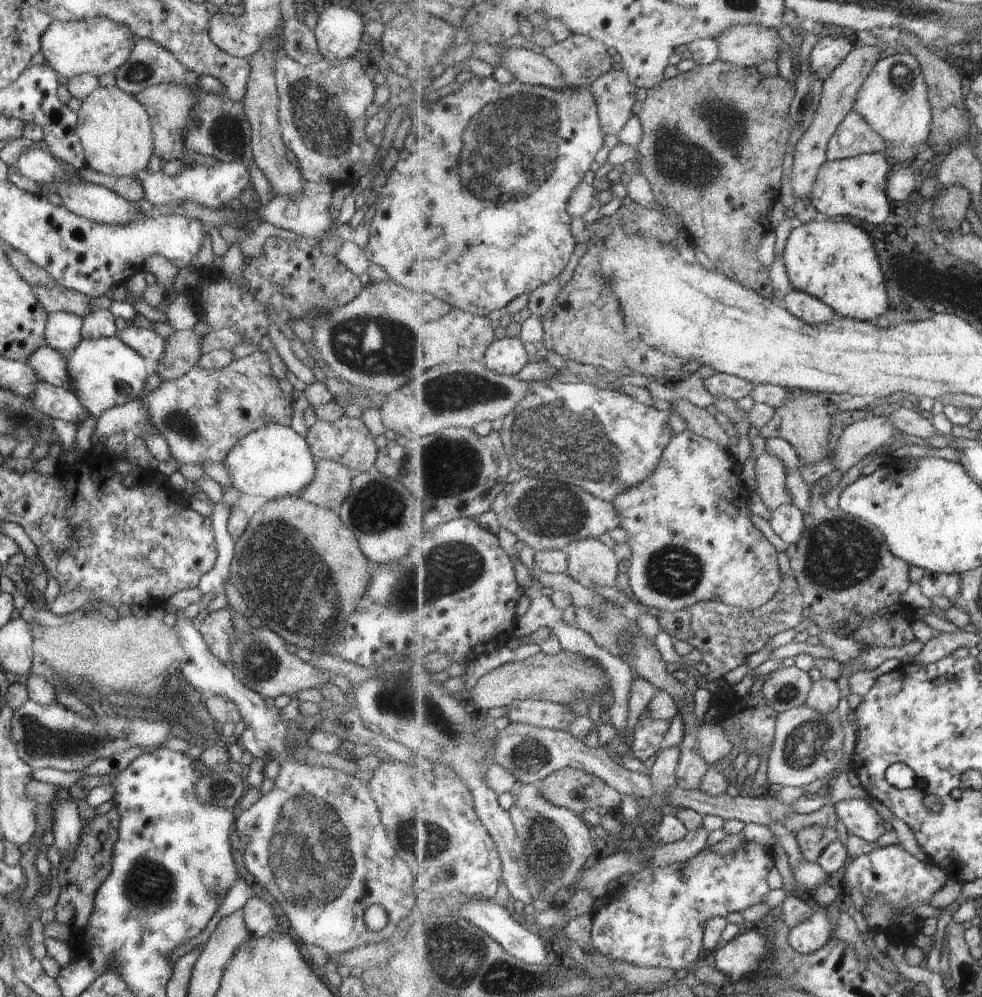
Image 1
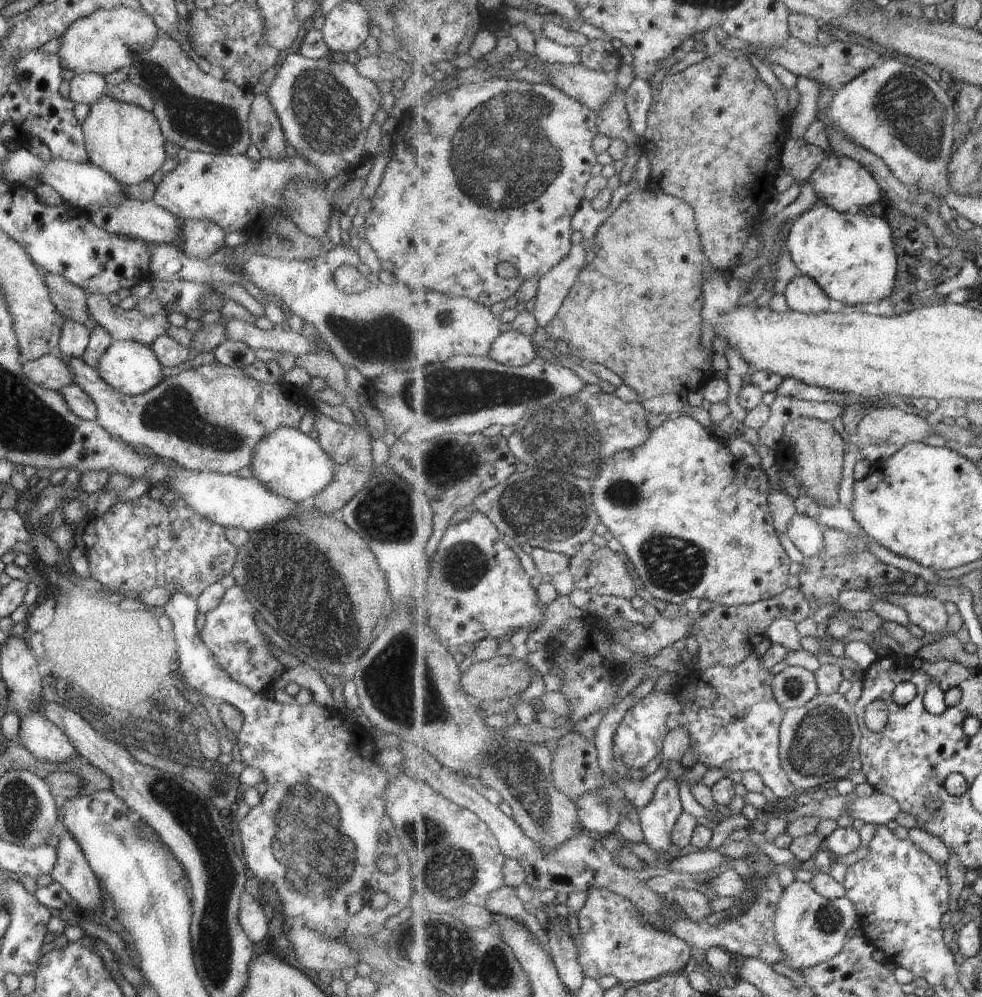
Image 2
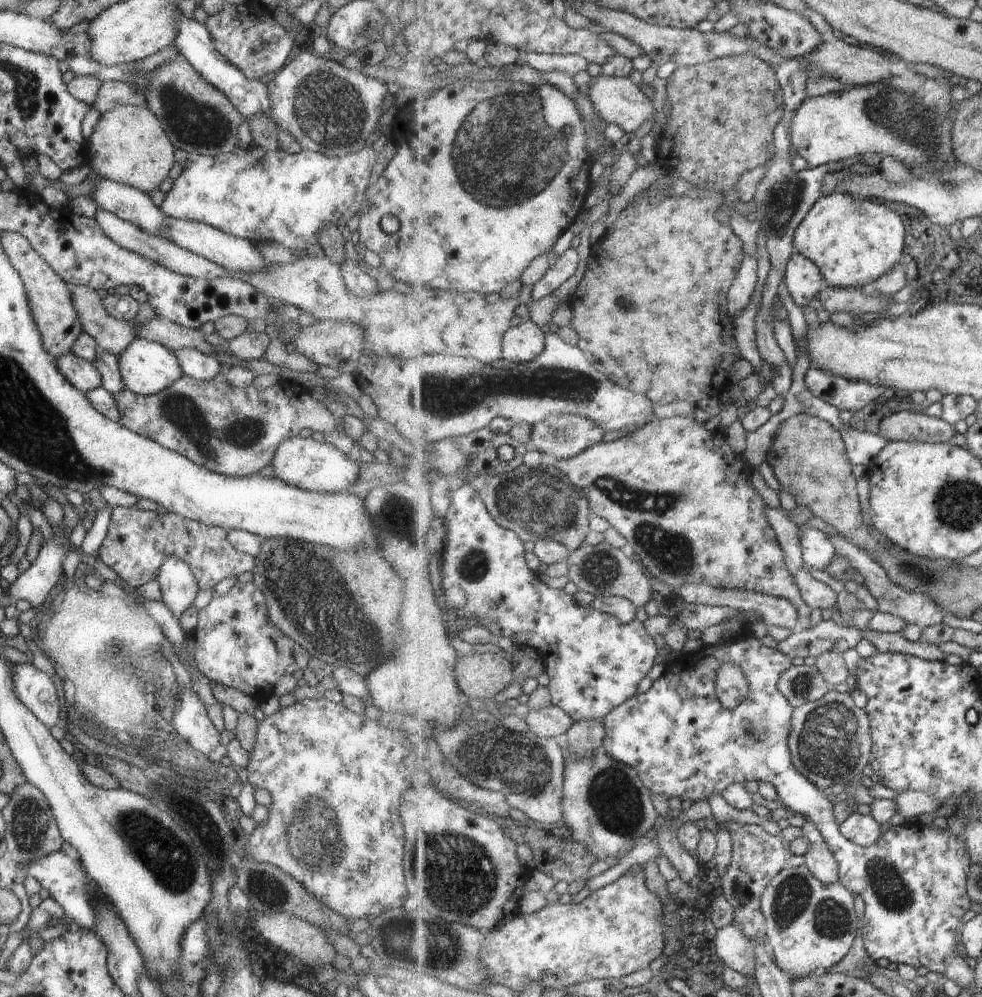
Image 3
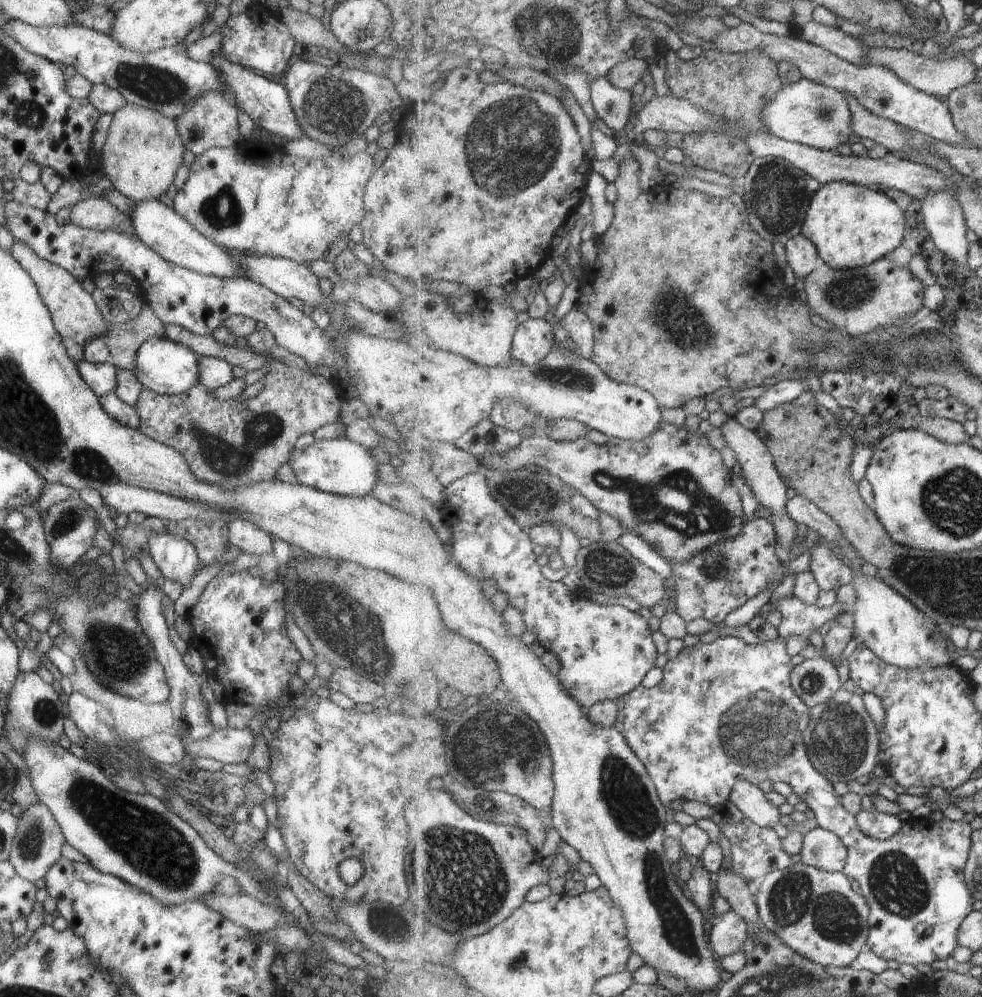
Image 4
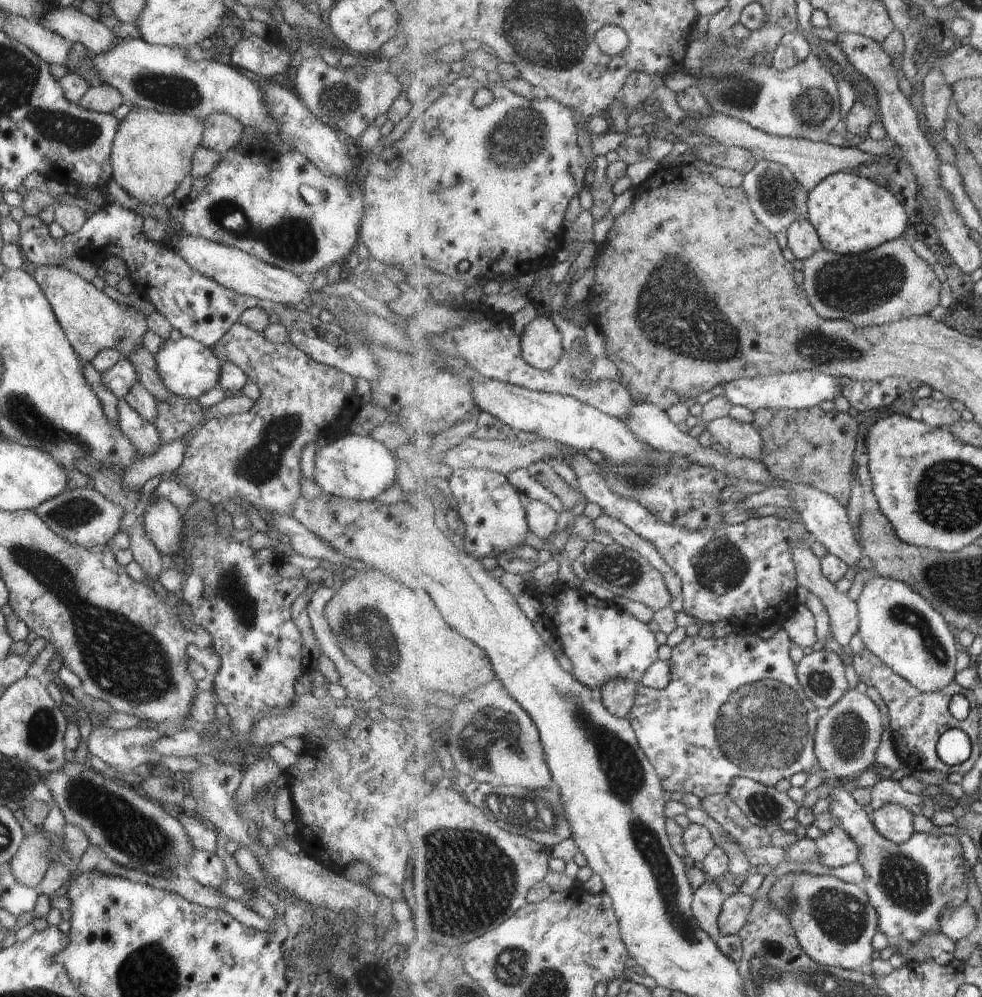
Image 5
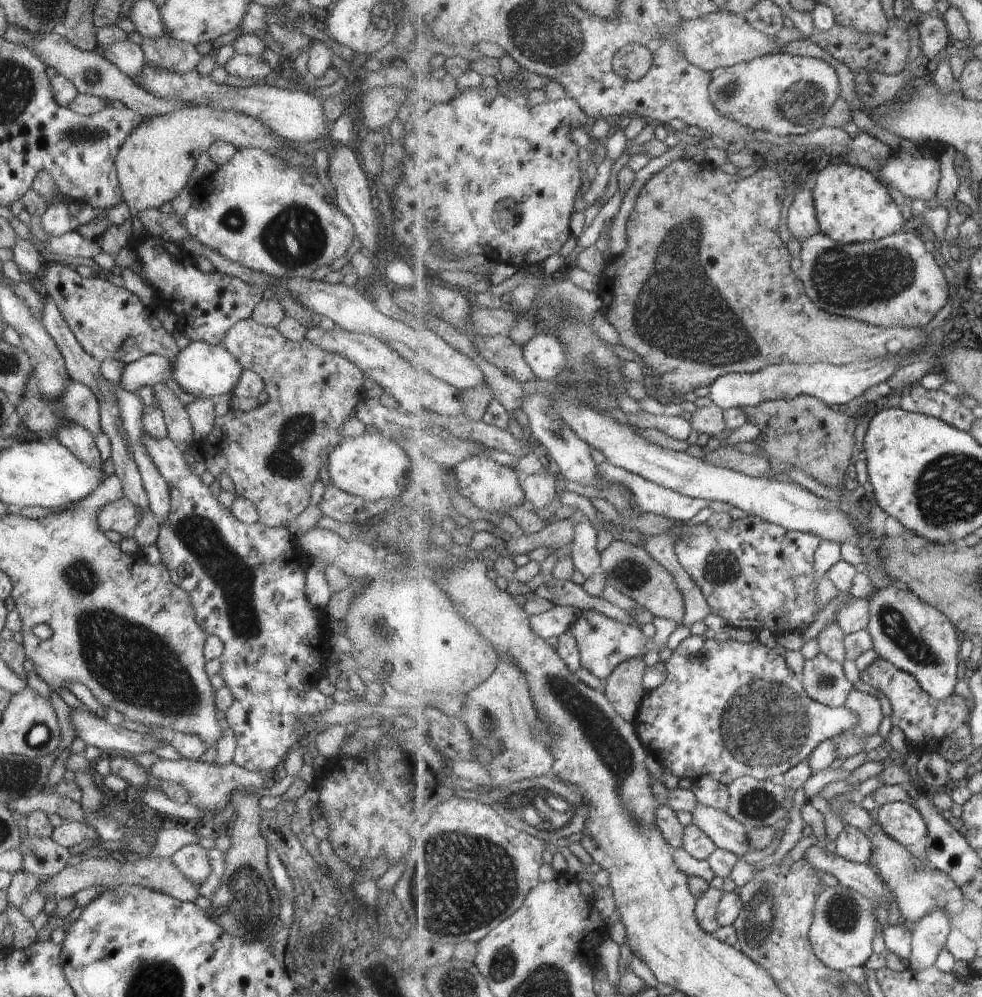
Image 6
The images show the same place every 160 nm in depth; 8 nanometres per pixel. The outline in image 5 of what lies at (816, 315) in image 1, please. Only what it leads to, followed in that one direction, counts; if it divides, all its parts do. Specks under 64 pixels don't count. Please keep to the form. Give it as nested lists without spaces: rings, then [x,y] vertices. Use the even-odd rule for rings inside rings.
[[[808,217],[799,218],[791,224],[787,232],[788,248],[794,256],[803,262],[811,258],[819,248],[822,248],[820,234],[816,225]]]

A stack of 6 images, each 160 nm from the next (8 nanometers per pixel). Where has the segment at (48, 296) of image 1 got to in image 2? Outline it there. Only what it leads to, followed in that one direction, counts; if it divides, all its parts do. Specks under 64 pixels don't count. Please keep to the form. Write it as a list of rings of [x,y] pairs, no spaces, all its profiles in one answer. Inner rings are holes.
[[[97,294],[87,295],[87,314],[114,341],[135,340],[150,345],[157,336],[167,334],[171,326],[162,310],[156,314],[143,314],[137,307],[125,311],[111,306],[105,296],[95,295]]]

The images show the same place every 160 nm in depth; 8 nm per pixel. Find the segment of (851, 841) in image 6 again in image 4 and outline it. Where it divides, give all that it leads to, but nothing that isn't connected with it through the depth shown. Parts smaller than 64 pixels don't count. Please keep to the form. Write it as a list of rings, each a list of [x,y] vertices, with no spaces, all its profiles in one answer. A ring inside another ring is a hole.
[[[820,827],[804,835],[801,861],[808,866],[831,873],[842,873],[848,862],[849,850],[835,832]]]

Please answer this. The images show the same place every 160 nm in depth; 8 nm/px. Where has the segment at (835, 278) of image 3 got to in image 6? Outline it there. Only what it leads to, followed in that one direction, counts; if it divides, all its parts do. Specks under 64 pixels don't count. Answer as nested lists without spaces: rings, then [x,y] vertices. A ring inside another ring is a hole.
[[[830,160],[825,166],[819,165],[814,171],[813,190],[821,232],[843,245],[881,240],[903,230],[905,226],[905,218],[901,214],[900,207],[895,204],[895,200],[887,192],[887,185],[869,169],[859,164],[838,164]]]

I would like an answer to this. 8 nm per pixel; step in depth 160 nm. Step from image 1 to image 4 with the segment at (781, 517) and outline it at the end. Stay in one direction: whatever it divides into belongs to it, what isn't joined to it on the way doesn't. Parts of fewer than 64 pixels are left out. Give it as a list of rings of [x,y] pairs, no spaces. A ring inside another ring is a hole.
[[[821,540],[810,551],[810,571],[821,590],[838,592],[843,586],[853,583],[851,569],[841,563],[829,544]]]

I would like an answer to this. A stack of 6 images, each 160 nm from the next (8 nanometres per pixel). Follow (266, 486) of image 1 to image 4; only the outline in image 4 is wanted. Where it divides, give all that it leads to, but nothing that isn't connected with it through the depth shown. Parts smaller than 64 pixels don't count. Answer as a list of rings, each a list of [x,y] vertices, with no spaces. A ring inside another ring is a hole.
[[[338,437],[335,440],[313,440],[303,450],[294,450],[290,458],[290,465],[295,474],[295,480],[300,485],[309,486],[339,496],[361,497],[370,494],[377,484],[380,464],[369,452],[370,450]]]

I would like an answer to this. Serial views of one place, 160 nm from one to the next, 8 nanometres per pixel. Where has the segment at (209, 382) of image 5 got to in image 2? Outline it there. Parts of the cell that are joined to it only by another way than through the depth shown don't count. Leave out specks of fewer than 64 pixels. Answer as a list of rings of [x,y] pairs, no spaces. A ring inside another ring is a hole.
[[[117,340],[105,348],[105,354],[99,358],[99,364],[94,370],[99,378],[109,384],[110,388],[131,396],[141,394],[141,392],[146,392],[149,388],[157,386],[163,380],[161,369],[161,364],[149,345],[135,340]]]

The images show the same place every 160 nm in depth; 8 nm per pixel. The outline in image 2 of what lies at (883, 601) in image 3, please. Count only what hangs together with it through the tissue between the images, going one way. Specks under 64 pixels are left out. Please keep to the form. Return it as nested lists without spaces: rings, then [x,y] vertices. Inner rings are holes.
[[[890,594],[889,603],[901,606],[907,614],[911,624],[922,629],[927,635],[935,634],[941,637],[947,634],[947,612],[945,602],[937,600],[928,594]]]

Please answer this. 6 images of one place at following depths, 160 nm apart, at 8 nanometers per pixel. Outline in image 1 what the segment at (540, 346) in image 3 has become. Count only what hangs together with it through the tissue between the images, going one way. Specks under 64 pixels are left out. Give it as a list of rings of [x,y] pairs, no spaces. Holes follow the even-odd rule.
[[[504,337],[489,346],[483,362],[493,372],[516,376],[529,363],[529,354],[520,338]]]

